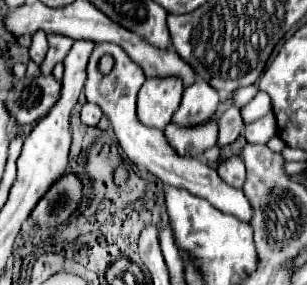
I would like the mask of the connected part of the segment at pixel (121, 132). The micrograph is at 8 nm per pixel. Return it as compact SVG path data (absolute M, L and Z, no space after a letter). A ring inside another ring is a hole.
M101 42L95 44L91 56L89 56L89 64L87 64L87 80L85 80L85 98L97 106L101 106L103 114L111 120L113 132L115 132L115 140L117 144L123 148L123 152L139 166L145 166L153 176L157 176L159 180L171 184L171 186L181 186L185 190L189 190L195 196L201 196L205 200L209 200L215 208L223 210L225 214L231 214L243 222L251 222L253 218L253 208L251 202L245 198L243 190L231 188L229 184L225 184L219 174L215 172L215 168L209 168L207 164L203 164L199 158L193 156L177 156L171 146L165 142L165 136L161 130L143 126L143 122L137 118L137 92L141 88L141 84L145 82L145 74L141 70L141 66L137 66L127 54L125 50L121 50L121 46L117 44L109 44L109 42ZM103 54L111 54L115 58L115 68L111 70L111 74L101 74L97 70L97 62Z

